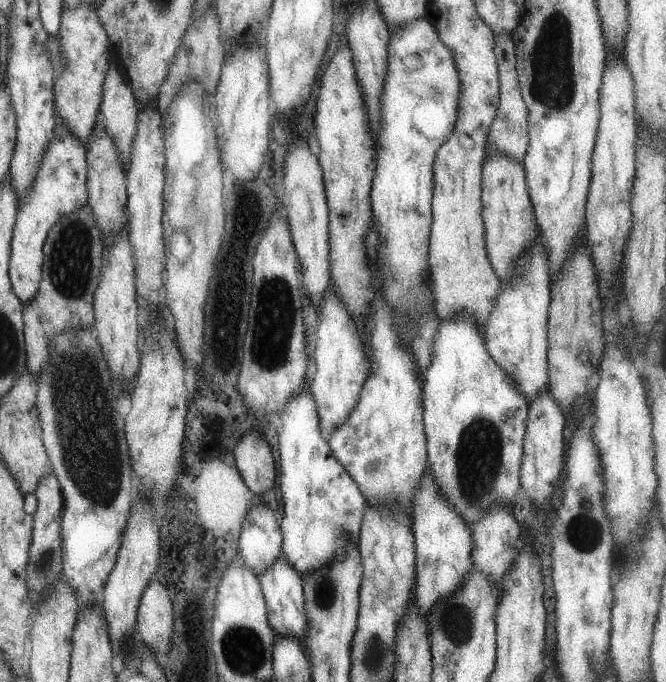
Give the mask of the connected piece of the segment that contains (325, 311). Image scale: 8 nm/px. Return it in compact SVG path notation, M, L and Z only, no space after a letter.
M332 285L326 291L318 310L316 326L317 340L315 352L311 356L312 371L308 384L308 392L316 406L318 427L325 432L333 432L346 421L350 410L355 406L369 368L367 358L356 333L356 326L342 302L334 295Z

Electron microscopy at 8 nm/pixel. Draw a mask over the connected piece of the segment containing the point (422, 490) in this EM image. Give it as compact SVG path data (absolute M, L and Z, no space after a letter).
M428 466L424 469L422 479L418 482L418 488L414 492L410 519L415 553L411 602L418 609L418 614L427 618L435 601L453 594L472 568L471 530L455 512L454 507L439 493Z

